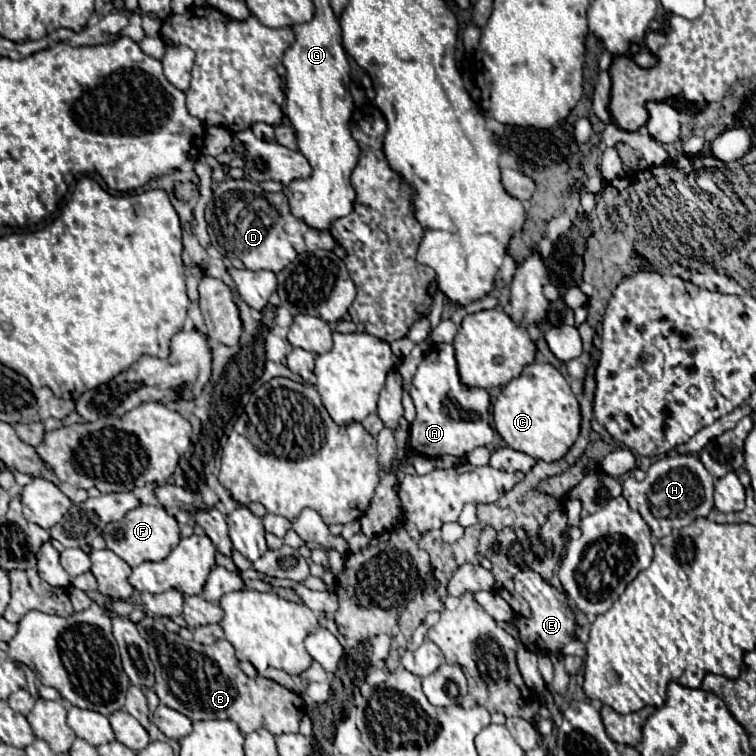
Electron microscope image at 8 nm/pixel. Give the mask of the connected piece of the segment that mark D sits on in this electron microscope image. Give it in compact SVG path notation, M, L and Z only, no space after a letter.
M227 178L225 182L217 184L213 188L211 204L205 210L205 218L211 244L223 256L243 260L249 270L279 272L291 264L299 252L335 248L335 240L327 230L315 230L289 212L289 204L282 191L265 193L259 184L253 184L249 180Z

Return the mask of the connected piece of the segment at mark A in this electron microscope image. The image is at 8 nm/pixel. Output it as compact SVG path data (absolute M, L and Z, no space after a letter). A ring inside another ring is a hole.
M435 344L417 368L413 386L409 390L417 408L417 418L411 426L411 448L423 456L439 458L443 454L467 456L477 446L489 446L495 440L495 432L489 426L489 394L483 388L469 388L459 382L457 362L451 344ZM445 400L457 402L457 414L445 414Z

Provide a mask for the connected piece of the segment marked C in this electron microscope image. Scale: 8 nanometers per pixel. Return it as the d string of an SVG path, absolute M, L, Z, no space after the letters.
M527 364L521 376L503 386L493 404L493 422L499 436L513 450L525 452L537 460L555 462L567 454L579 436L579 402L567 380L551 364Z

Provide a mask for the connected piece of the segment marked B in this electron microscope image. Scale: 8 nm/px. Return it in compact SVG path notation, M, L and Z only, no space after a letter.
M143 616L137 622L137 628L149 644L149 656L155 664L155 692L165 706L191 720L235 720L243 734L259 728L269 730L273 736L299 732L299 722L305 714L303 698L275 680L247 676L239 668L235 648L225 638L211 646L183 640L179 634L169 632L163 622L153 616Z

